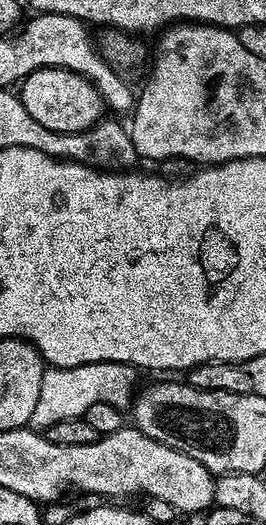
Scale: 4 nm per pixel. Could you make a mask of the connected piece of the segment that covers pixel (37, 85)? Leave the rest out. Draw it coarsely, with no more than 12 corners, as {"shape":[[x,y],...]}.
{"shape":[[43,67],[19,84],[34,121],[58,133],[101,122],[106,104],[78,73]]}

